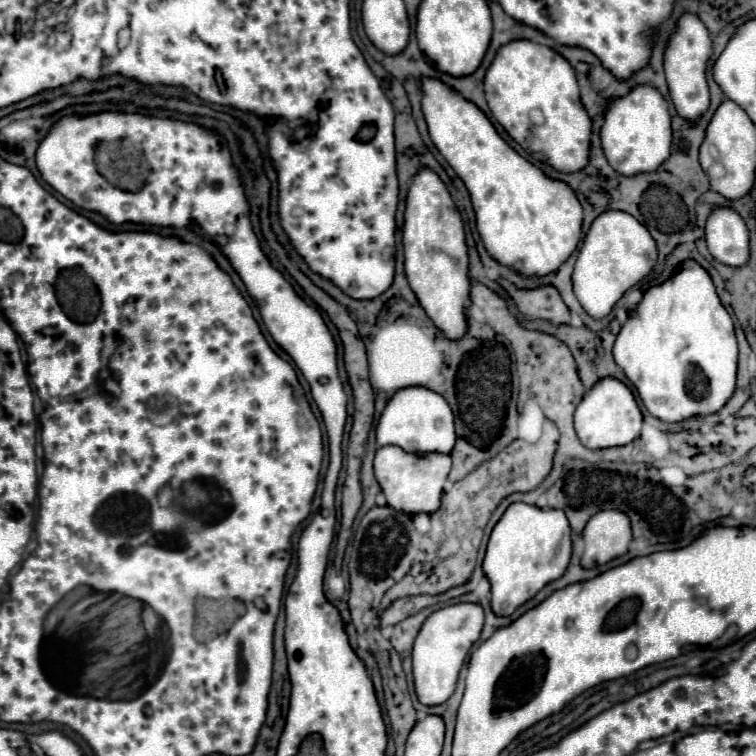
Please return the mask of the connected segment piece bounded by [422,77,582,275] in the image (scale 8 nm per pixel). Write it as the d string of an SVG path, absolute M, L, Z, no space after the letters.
M422 77L422 113L428 123L432 143L470 191L472 205L476 211L476 227L486 251L498 263L524 275L546 275L556 271L574 253L582 235L582 205L572 187L564 181L544 175L538 167L520 157L498 135L484 111L478 109L478 105L464 99L456 89L442 83L440 79Z

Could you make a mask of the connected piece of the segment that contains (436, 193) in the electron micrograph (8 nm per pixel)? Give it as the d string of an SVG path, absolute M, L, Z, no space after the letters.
M422 167L414 175L408 189L402 243L406 277L416 297L420 297L420 305L428 309L428 317L432 317L448 337L460 337L460 333L464 333L464 305L470 291L464 225L446 185L428 167Z

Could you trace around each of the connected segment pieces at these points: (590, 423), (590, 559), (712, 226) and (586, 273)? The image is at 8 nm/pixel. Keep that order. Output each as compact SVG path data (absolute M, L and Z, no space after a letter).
M606 377L600 379L580 401L574 413L574 427L580 441L588 449L606 449L614 445L626 445L640 437L642 429L642 411L632 395L632 391L618 379Z
M604 509L590 517L582 533L582 567L604 565L628 551L632 539L630 517L618 509Z
M732 207L712 209L706 221L706 243L712 257L724 265L740 267L748 261L748 227Z
M604 211L592 223L580 247L576 267L574 267L574 289L576 297L584 305L586 313L592 317L606 317L614 303L642 277L646 277L656 261L656 243L652 241L648 229L640 225L630 213L624 211Z

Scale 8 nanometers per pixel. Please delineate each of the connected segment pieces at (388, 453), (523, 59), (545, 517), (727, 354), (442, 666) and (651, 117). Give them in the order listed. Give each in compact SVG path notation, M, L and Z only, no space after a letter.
M384 445L376 451L374 475L388 499L388 505L402 513L432 513L440 507L444 481L450 473L450 455L446 453L408 453L398 445Z
M528 39L502 45L486 71L484 93L492 115L528 153L564 173L584 169L592 121L580 103L576 73L560 53Z
M512 503L494 525L484 573L492 585L492 609L496 615L512 615L516 607L532 599L546 583L558 579L570 561L570 525L562 509L540 509L528 503Z
M686 259L676 275L644 291L642 301L626 319L616 337L614 357L620 369L638 389L638 395L646 409L666 423L676 423L692 415L708 415L722 409L722 405L732 397L736 387L738 345L734 335L734 323L720 303L708 271L698 261Z
M456 603L442 607L426 617L412 651L414 687L420 703L440 705L456 689L458 673L464 665L468 649L478 641L484 625L484 609L480 603Z
M640 83L628 95L610 99L606 103L604 125L600 129L602 149L608 163L624 175L648 173L658 169L662 161L670 155L672 131L670 131L670 113L668 103L660 95L660 91L652 85Z

